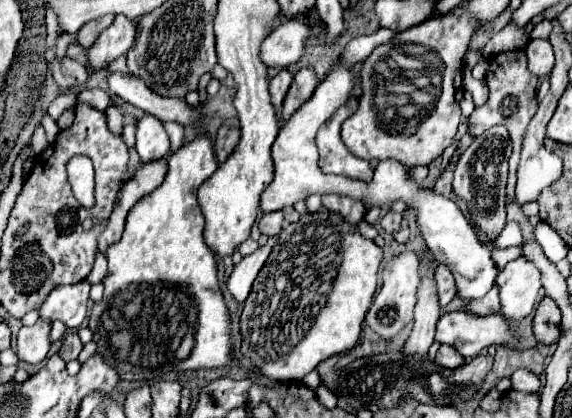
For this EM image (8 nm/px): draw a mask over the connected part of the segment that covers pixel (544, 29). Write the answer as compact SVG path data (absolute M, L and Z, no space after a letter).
M544 19L542 22L535 25L534 29L530 34L530 37L531 39L536 39L536 38L548 39L551 30L552 30L551 20Z

